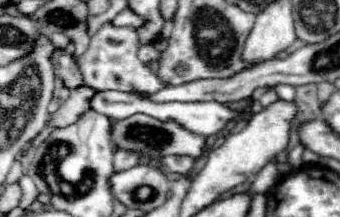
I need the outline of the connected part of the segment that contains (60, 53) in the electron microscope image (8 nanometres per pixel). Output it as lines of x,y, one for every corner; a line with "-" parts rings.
55,48
51,54
51,64
55,68
55,76
65,84
65,88
73,90
73,88
81,88
87,86
73,56
65,50
65,48

